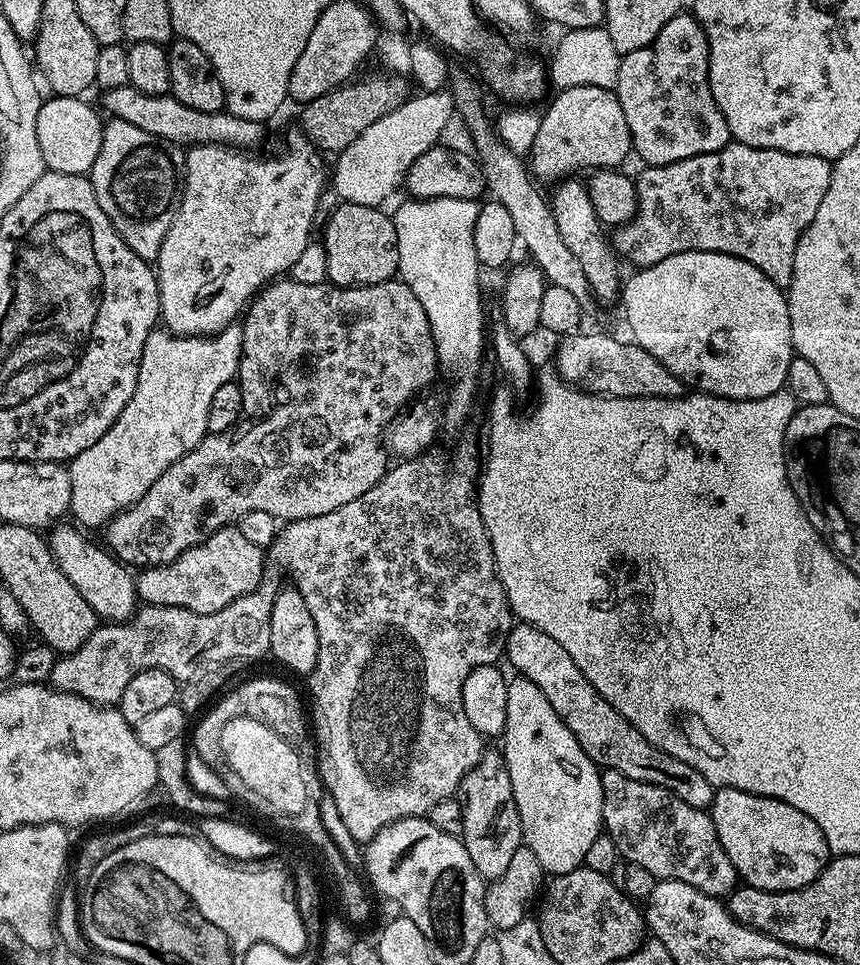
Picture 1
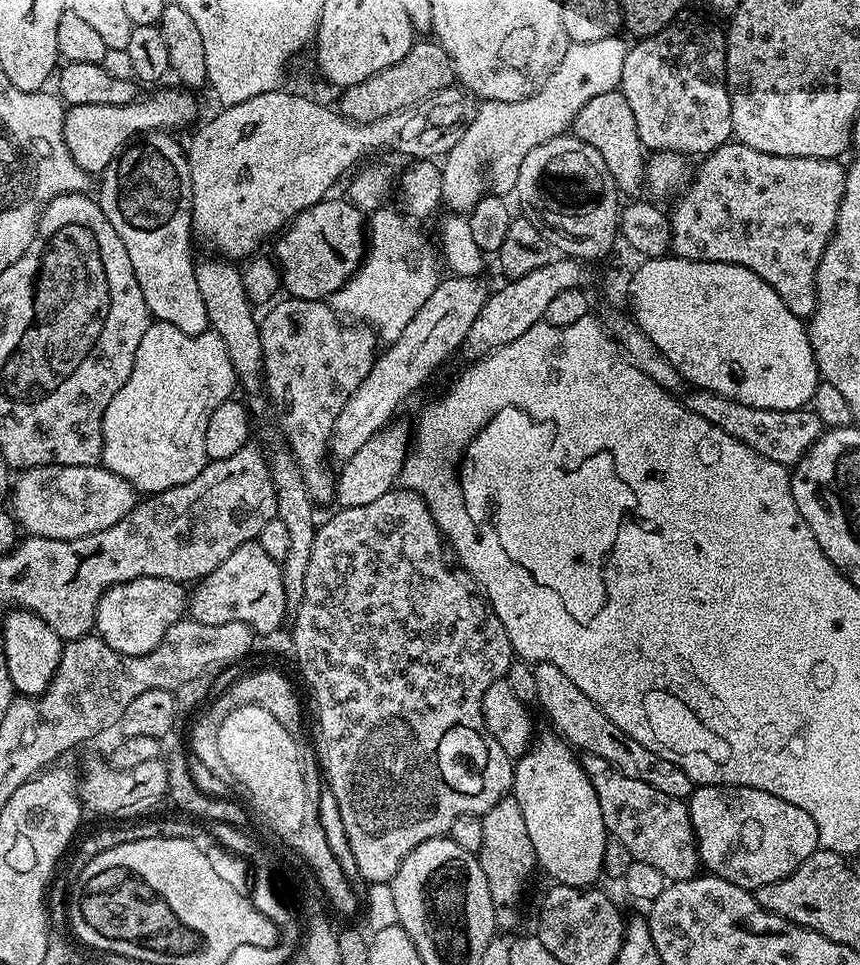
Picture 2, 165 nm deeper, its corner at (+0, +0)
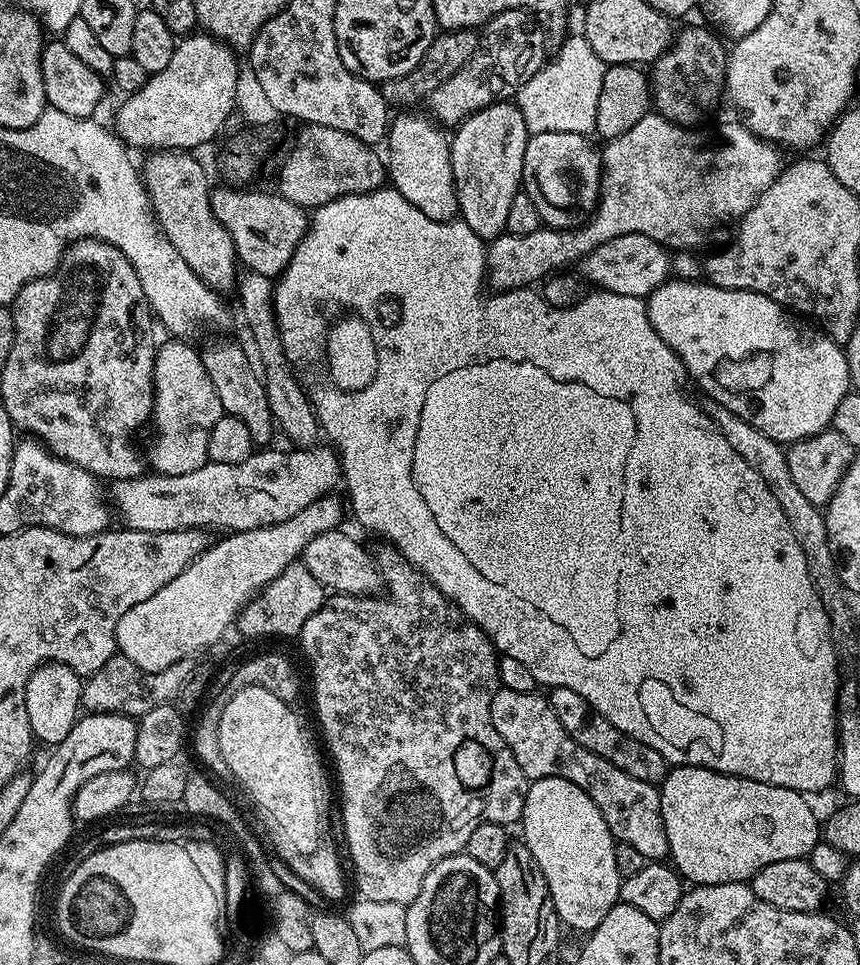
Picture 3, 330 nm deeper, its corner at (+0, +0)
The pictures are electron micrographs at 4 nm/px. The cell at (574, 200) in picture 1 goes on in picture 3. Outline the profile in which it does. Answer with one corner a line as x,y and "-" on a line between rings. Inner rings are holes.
533,132
522,162
522,190
534,202
541,221
550,228
578,228
600,201
600,152
582,134

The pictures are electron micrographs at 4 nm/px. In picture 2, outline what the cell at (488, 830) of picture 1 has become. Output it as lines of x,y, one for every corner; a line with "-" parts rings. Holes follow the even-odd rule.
506,795
494,806
490,806
480,821
482,850
478,853
478,859
482,874
486,874
486,886
490,886
490,898
496,907
496,927
500,930
512,928
520,920
520,912
516,907
528,884
528,875
538,868
534,846
530,842
526,822
522,819
522,806
518,806
515,795

